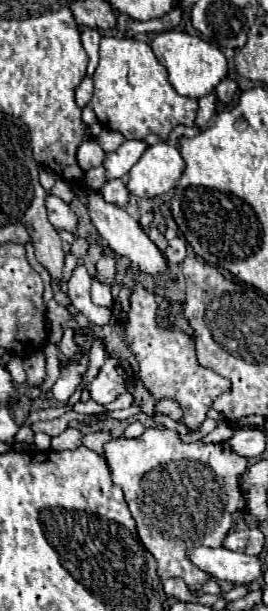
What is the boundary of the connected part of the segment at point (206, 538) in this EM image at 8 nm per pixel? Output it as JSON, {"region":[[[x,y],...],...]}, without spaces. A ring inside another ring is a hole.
{"region":[[[154,427],[146,429],[138,439],[110,439],[104,445],[104,455],[112,473],[112,481],[124,489],[126,503],[132,511],[132,517],[136,519],[138,537],[158,563],[160,579],[166,581],[170,577],[180,577],[188,583],[190,589],[200,587],[208,579],[208,573],[196,569],[186,559],[186,547],[222,545],[222,539],[232,527],[232,513],[240,511],[240,497],[236,497],[236,485],[240,485],[240,477],[244,469],[248,469],[248,459],[232,451],[222,451],[220,445],[204,445],[202,441],[190,445],[180,443],[176,431]]]}

